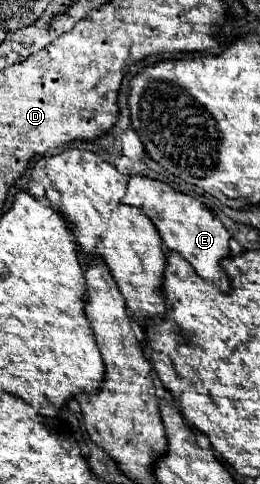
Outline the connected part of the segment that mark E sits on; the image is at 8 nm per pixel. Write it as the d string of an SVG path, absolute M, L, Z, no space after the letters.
M146 175L128 177L128 191L122 201L126 205L138 207L144 215L148 215L150 221L156 225L164 247L182 253L182 257L196 269L196 273L202 279L218 283L222 291L230 289L230 281L224 275L224 271L220 269L220 259L230 253L230 249L228 249L230 233L226 231L222 221L210 209L206 209L206 205L202 201L198 201L192 195L172 189L164 181L156 181Z

